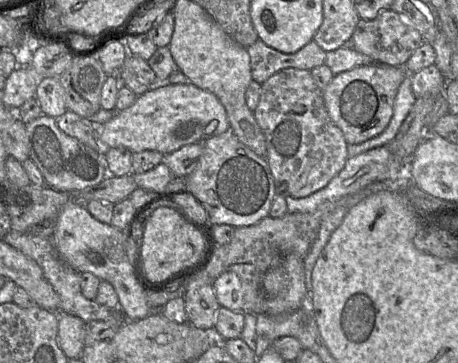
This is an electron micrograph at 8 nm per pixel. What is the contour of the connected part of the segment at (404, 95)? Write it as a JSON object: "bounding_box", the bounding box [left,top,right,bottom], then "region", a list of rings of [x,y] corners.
{"bounding_box":[348,73,416,158],"region":[[[407,73],[394,100],[394,112],[386,129],[379,135],[360,144],[348,144],[348,158],[357,156],[370,149],[389,144],[398,133],[403,121],[412,109],[416,98],[412,91],[411,74]]]}

